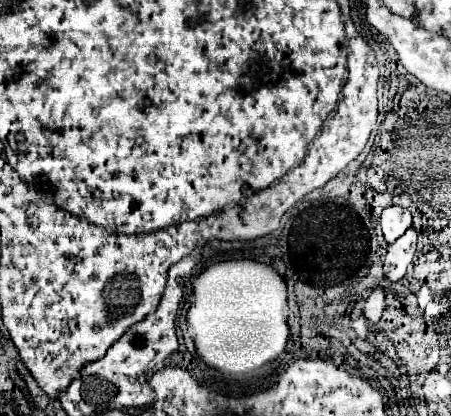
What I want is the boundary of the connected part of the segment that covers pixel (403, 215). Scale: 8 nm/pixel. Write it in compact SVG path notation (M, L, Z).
M390 206L380 216L380 226L388 244L394 244L398 236L402 236L412 226L412 216L402 206Z

